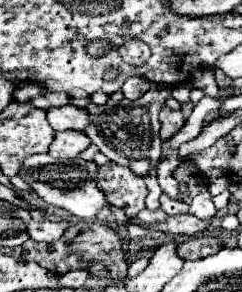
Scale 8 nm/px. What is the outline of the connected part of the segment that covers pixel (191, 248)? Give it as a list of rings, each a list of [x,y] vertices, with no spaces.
[[[190,237],[178,245],[178,255],[184,259],[202,259],[224,249],[224,245],[226,243],[220,237]]]

